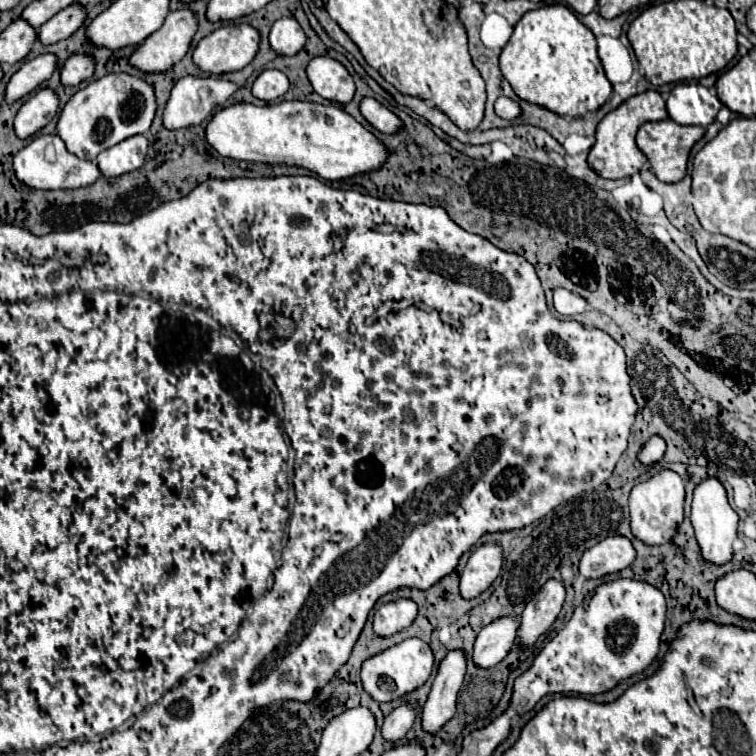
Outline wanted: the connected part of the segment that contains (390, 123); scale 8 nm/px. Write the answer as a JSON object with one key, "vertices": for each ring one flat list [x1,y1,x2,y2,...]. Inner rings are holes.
{"vertices":[[363,98,359,110,363,118,383,134,393,134,401,128,401,120,391,110,387,110,383,104,379,104,375,98]]}

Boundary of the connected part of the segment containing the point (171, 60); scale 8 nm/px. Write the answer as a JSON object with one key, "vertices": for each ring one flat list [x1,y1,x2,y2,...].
{"vertices":[[191,8,169,12,165,24,145,38,129,62,143,72,165,72,177,64,189,50,197,32,197,16]]}

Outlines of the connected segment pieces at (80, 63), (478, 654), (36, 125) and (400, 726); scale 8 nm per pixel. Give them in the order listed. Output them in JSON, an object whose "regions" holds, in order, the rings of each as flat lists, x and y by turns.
{"regions":[[[77,52,65,60,61,68,61,82,65,86,79,86,81,82,89,80,93,72,95,72,95,58,89,54]],[[499,618,493,624,485,626,475,640,473,650,473,664,477,668,491,668,497,666,513,648,517,620,515,618]],[[51,88,37,90,15,116,15,132,19,138,27,138,41,130,59,110,59,96]],[[399,706,395,708,383,722,381,726,381,736,383,740,391,742,391,744,397,744,405,738,405,734,409,732,409,728,413,726,415,722,415,708,413,706]]]}

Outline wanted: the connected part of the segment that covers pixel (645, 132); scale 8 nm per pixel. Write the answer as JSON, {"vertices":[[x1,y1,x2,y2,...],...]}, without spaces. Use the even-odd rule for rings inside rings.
{"vertices":[[671,118,661,120,661,122,647,122,639,128,637,132,637,146,641,152,647,156,655,176,661,182,679,182,687,174,687,160,689,160,689,150,693,148,695,142,699,142,705,134,703,126,683,126,675,124]]}

